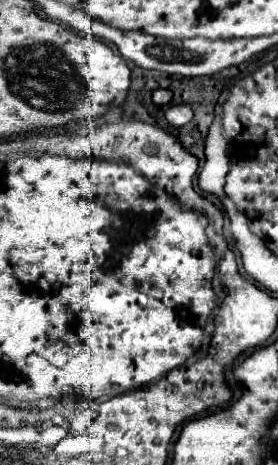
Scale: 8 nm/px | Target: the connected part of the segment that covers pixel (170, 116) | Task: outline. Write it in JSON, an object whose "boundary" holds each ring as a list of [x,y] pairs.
{"boundary":[[[176,104],[176,106],[170,106],[166,110],[166,120],[176,128],[186,126],[192,120],[192,116],[194,114],[192,114],[192,108],[188,104]]]}

